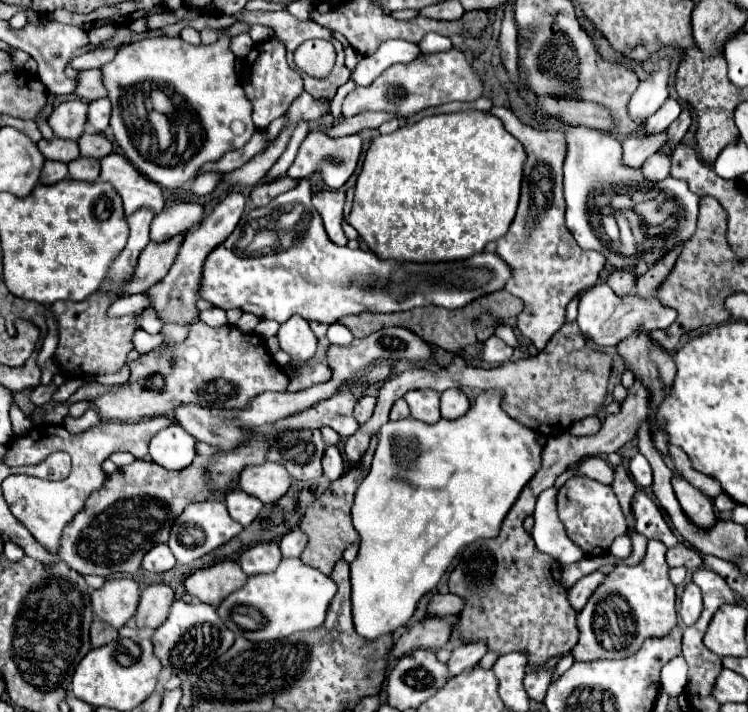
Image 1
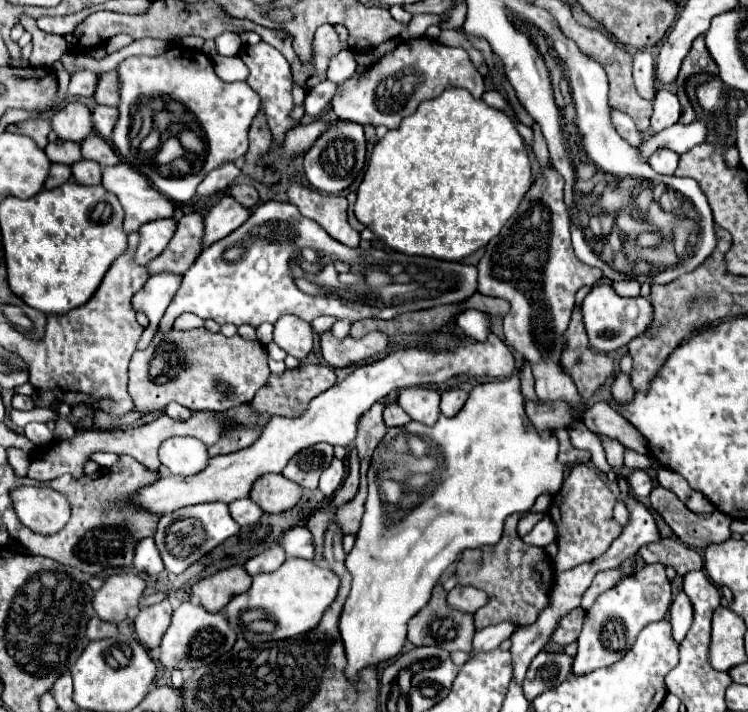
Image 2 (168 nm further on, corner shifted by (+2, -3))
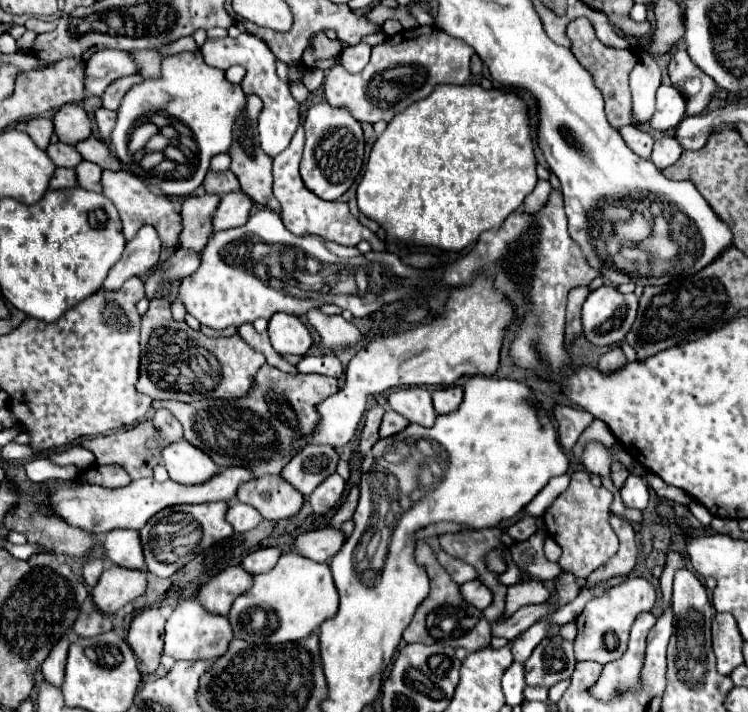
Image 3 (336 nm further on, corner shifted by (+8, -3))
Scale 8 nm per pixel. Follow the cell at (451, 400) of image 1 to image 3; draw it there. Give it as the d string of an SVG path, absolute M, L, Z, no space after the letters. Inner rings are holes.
M450 385L450 387L444 387L444 389L436 389L432 393L432 401L434 401L434 409L438 415L442 413L450 413L450 411L456 411L458 405L462 403L462 385Z

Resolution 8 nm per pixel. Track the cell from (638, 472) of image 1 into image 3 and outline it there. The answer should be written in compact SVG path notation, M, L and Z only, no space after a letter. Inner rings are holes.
M628 475L620 493L622 493L622 501L626 503L626 507L634 507L634 509L644 509L648 505L648 499L650 499L648 485L638 475Z

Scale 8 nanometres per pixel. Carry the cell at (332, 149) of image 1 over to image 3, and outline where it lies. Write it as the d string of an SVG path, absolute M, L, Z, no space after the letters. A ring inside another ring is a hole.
M318 103L312 105L308 111L304 131L306 131L306 145L300 163L302 181L320 199L336 201L344 191L348 191L348 187L356 181L362 169L364 159L362 127L346 109L334 109L328 103Z

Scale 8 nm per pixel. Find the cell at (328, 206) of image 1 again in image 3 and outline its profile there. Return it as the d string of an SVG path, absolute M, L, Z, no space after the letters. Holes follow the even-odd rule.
M300 125L290 141L290 145L274 157L274 197L280 201L282 207L282 221L284 225L296 233L296 235L320 235L322 239L330 239L336 241L340 245L352 245L356 247L362 239L376 243L376 235L366 229L364 225L358 223L358 219L352 217L352 213L348 211L348 205L344 201L324 201L320 197L316 197L312 191L306 189L306 185L300 179L298 173L298 163L302 159L302 147L304 147L304 127Z

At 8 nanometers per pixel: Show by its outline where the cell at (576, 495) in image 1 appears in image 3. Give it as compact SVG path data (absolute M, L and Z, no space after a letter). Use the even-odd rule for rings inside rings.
M574 471L568 489L560 493L556 501L546 509L542 521L548 537L552 537L562 547L562 557L558 559L558 565L564 571L572 571L580 579L584 579L618 551L618 537L608 523L610 505L612 493L608 489L594 487L588 471Z

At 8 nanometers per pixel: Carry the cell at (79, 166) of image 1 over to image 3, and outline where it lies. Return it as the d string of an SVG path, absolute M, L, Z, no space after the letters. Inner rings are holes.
M80 161L76 165L76 179L78 179L78 185L82 189L88 189L88 191L96 191L100 193L102 187L100 187L100 173L102 169L90 161Z

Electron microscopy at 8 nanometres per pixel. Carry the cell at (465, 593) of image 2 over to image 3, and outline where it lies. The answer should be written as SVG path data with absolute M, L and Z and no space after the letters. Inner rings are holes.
M478 579L460 585L460 595L466 603L474 605L480 611L484 611L492 603L492 591L486 585L482 585Z

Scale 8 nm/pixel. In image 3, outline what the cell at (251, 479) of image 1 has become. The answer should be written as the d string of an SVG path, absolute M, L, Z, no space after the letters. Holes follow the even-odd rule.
M264 475L250 483L242 483L238 489L238 501L256 507L264 519L278 521L296 515L304 497L280 475Z

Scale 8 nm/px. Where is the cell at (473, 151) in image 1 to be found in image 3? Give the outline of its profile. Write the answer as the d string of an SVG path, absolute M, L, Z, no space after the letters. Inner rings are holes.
M442 85L442 87L434 87L434 91L418 101L412 103L406 111L402 111L402 115L396 115L386 131L376 139L364 175L358 183L356 189L356 199L358 199L358 209L374 219L384 231L386 231L386 241L388 243L406 243L406 245L416 245L416 247L436 247L440 251L462 251L466 247L472 247L478 237L488 231L488 229L500 229L504 219L516 211L524 197L534 189L538 177L536 177L536 157L532 151L532 139L530 139L530 129L528 129L528 113L526 113L526 103L512 91L500 91L500 89L482 89L480 85Z

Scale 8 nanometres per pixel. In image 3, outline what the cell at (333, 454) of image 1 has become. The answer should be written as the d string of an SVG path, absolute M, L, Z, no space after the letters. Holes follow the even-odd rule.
M332 473L330 477L326 477L314 489L314 493L308 497L308 501L312 503L314 513L326 513L332 507L336 507L340 503L340 499L342 499L344 489L346 489L346 481L338 473Z

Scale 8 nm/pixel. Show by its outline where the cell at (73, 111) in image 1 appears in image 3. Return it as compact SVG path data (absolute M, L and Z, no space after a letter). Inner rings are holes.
M66 105L54 115L54 133L62 143L76 145L92 133L90 119L82 105Z

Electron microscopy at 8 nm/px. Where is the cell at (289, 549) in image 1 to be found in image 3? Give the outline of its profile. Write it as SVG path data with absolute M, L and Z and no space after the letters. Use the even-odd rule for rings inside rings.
M324 527L324 529L302 531L294 535L292 549L302 557L308 557L316 563L324 563L336 555L342 543L344 543L344 535L340 531Z

